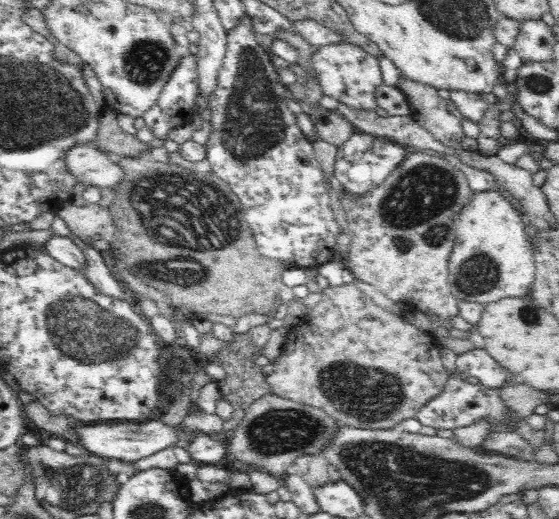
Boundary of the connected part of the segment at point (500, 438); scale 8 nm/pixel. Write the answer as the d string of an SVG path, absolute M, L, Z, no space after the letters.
M516 431L489 434L480 446L488 452L502 452L506 456L516 456L523 460L534 460L536 449Z

